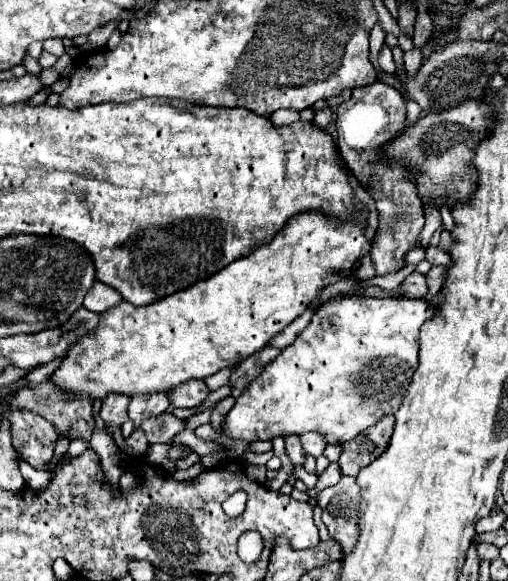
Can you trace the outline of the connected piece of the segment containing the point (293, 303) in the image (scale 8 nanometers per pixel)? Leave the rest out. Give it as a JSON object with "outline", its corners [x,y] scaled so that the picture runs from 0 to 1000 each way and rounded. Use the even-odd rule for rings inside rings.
{"outline":[[[626,361],[579,368],[531,413],[531,420],[516,420],[488,441],[469,444],[417,478],[406,478],[370,499],[354,499],[354,506],[315,513],[299,520],[299,527],[272,530],[252,527],[252,520],[236,520],[197,540],[197,558],[185,575],[169,575],[157,592],[142,596],[98,654],[126,671],[181,678],[181,685],[193,688],[209,685],[217,675],[252,682],[335,675],[350,661],[409,651],[437,633],[453,633],[457,627],[469,627],[516,602],[583,544],[591,544],[642,492],[689,475],[701,448],[732,430],[732,417],[717,406],[717,392],[720,386],[705,379],[665,382]]]}

